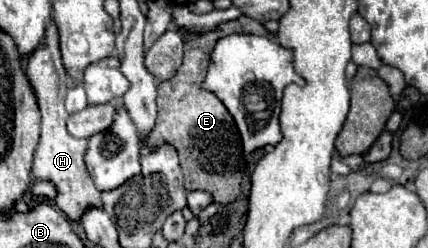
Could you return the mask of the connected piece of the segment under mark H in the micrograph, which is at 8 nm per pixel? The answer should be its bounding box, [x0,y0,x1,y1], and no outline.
[26,21,100,223]

